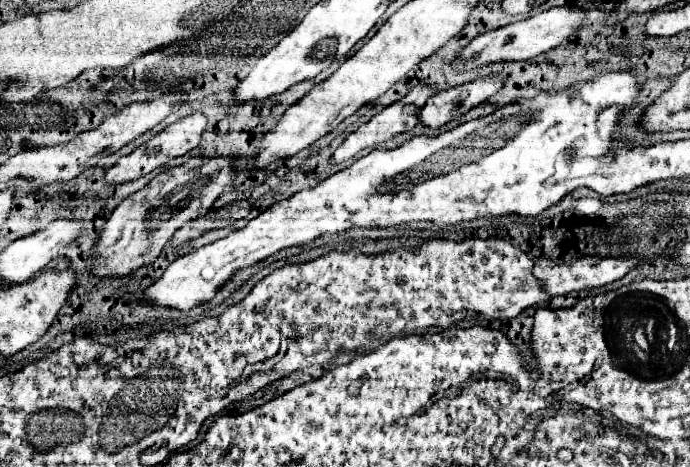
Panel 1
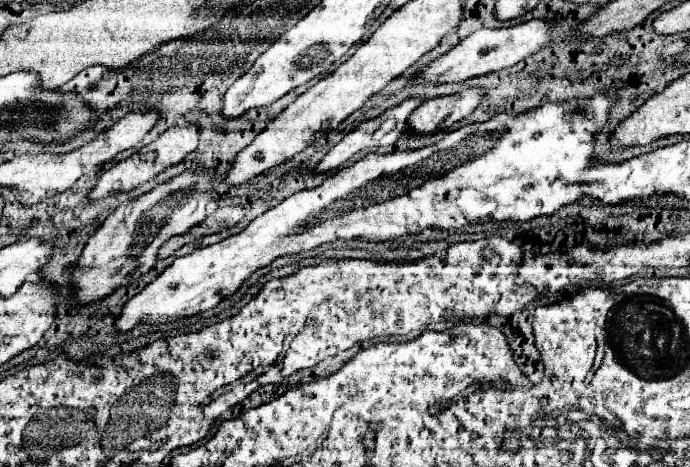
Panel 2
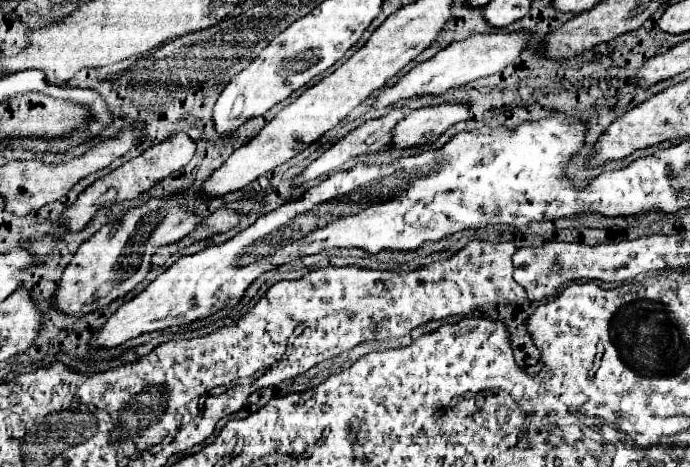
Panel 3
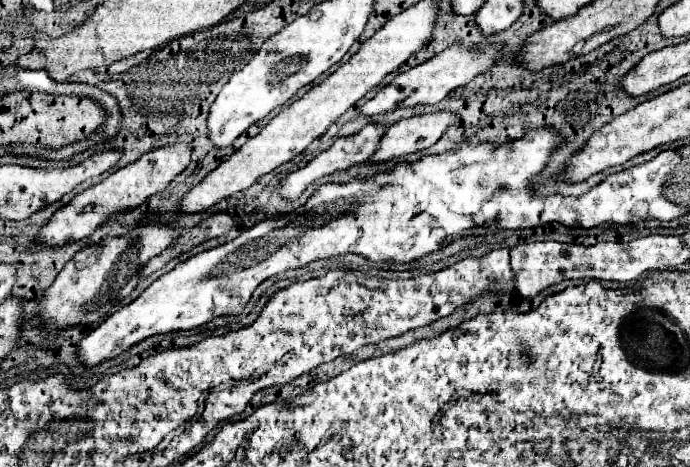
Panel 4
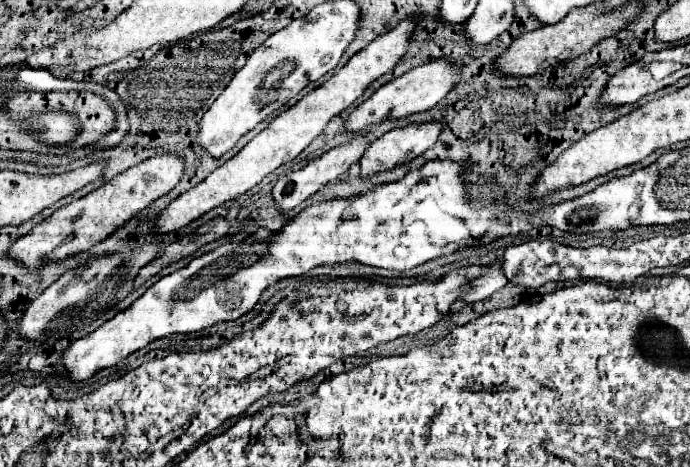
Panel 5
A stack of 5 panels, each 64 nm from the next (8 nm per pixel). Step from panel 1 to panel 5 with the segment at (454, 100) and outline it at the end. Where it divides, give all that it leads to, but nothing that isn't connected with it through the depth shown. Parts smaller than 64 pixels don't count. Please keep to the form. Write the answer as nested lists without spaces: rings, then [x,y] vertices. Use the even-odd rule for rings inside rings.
[[[440,122],[408,124],[380,136],[360,158],[360,176],[372,176],[384,170],[392,170],[418,158],[422,152],[432,148],[442,130]]]

